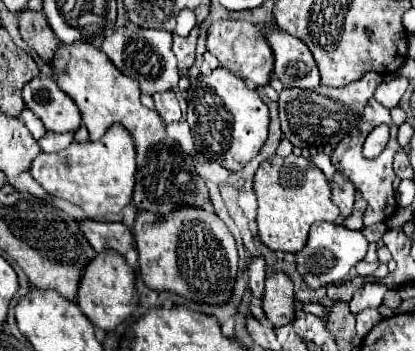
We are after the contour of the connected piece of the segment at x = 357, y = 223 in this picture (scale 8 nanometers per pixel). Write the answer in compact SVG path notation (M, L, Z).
M357 199L357 207L355 207L353 215L347 221L343 221L343 225L349 227L349 229L363 229L363 213L365 213L365 209L367 209L365 201Z

